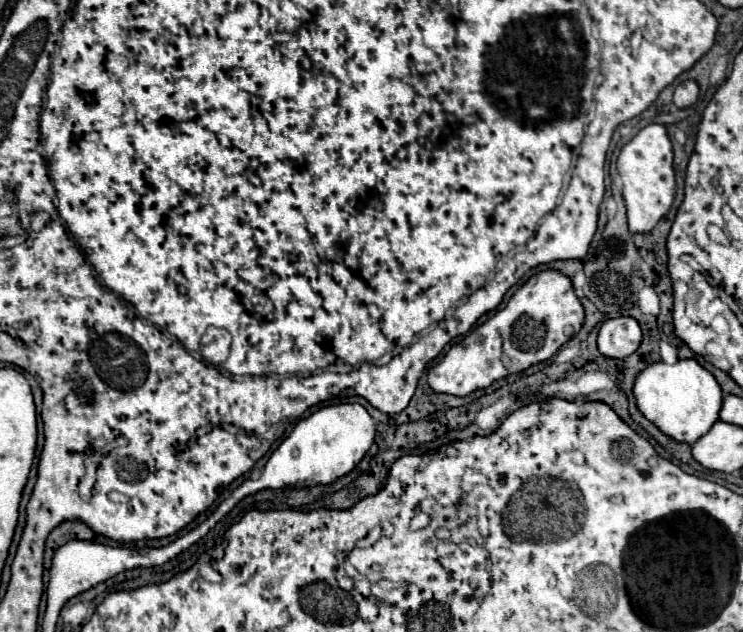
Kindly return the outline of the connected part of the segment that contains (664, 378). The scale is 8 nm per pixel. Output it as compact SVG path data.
M693 358L679 360L671 366L665 362L649 364L637 374L633 394L639 412L649 422L653 422L665 436L687 444L693 444L719 420L719 410L723 402L721 386L717 386L713 374L707 372Z

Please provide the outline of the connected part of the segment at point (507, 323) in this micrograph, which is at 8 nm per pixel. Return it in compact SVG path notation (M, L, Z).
M555 270L539 272L511 296L503 310L449 348L441 362L429 370L429 386L433 392L467 396L509 374L519 374L533 364L549 360L581 330L583 318L583 306L573 292L571 280Z

